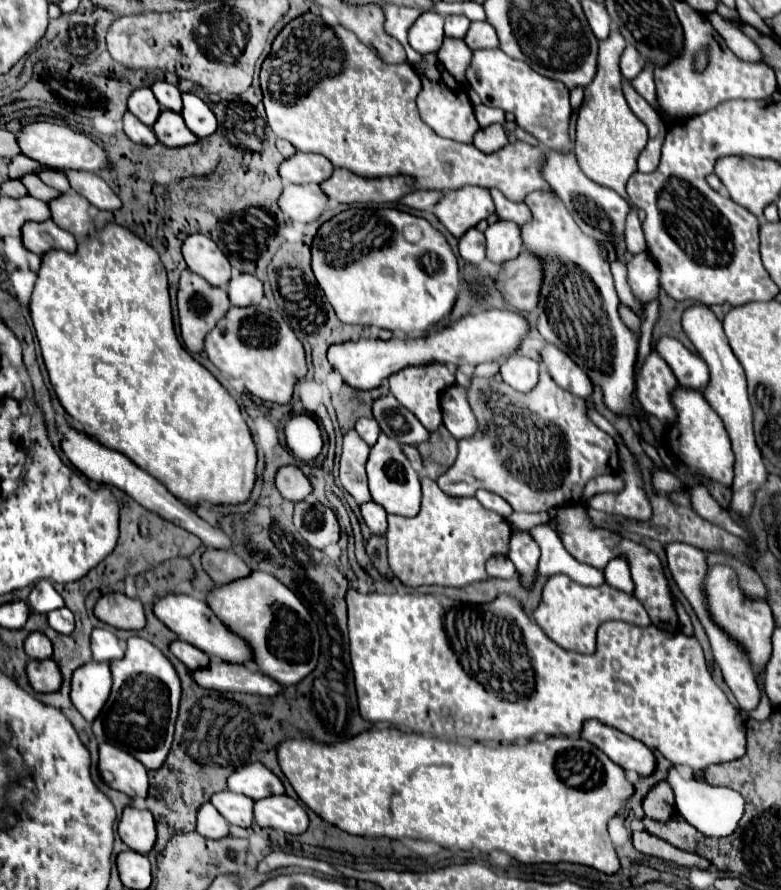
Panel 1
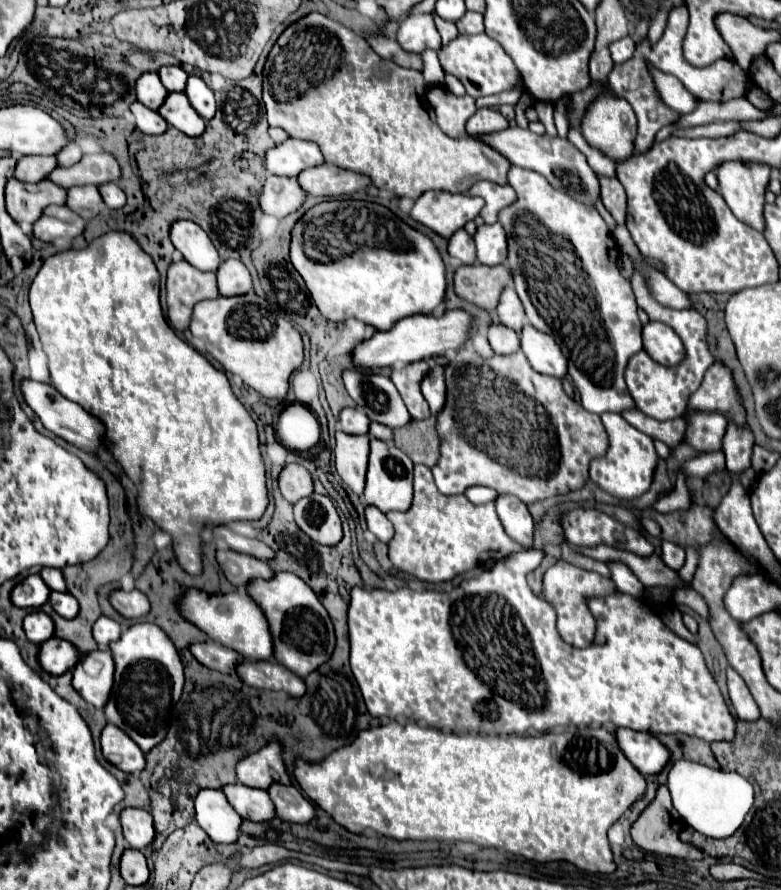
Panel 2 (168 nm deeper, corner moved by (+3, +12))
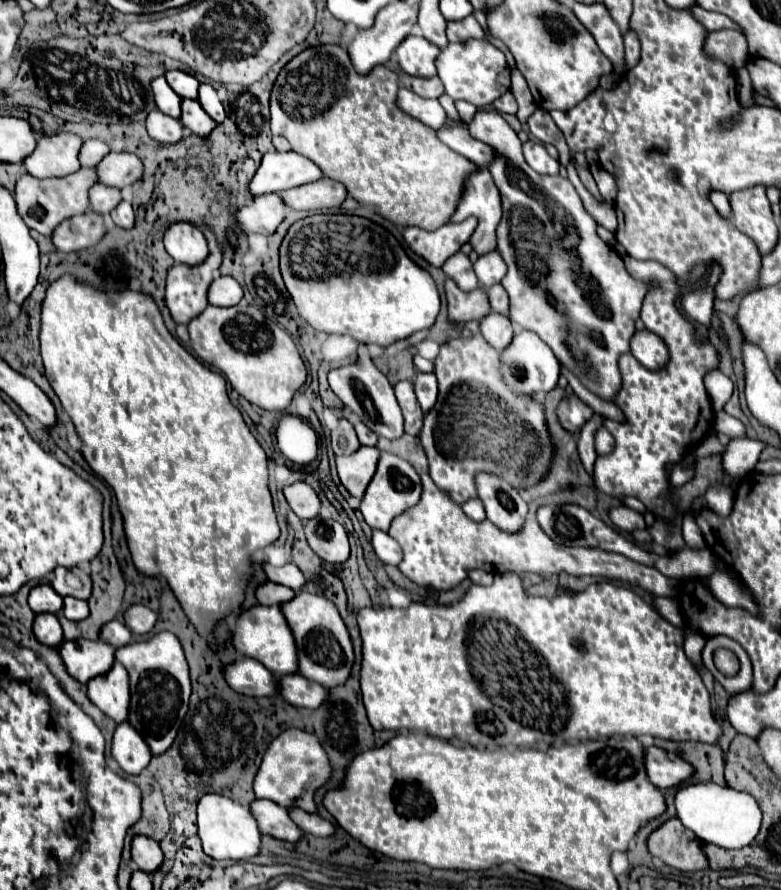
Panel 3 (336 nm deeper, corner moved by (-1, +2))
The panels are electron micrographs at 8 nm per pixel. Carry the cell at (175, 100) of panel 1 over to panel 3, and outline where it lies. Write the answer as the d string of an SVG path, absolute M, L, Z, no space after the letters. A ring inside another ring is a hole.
M170 70L166 72L166 80L180 98L198 98L200 82L196 80L196 76L182 70Z

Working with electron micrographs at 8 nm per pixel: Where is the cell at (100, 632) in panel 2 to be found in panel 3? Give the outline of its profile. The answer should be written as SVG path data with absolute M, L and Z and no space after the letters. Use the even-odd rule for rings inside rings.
M112 620L112 622L106 622L106 626L102 626L102 630L100 630L100 640L112 644L114 648L122 648L122 646L130 644L132 632L128 630L126 624L122 624L122 622L118 622L118 620Z

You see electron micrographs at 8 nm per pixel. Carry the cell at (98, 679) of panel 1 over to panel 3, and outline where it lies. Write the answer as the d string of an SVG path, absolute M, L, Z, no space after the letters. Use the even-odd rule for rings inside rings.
M120 662L96 678L88 682L88 698L116 724L128 718L130 710L130 684L128 672Z

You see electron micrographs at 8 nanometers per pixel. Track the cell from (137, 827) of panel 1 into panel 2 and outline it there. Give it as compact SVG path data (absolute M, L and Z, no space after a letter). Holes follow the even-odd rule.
M124 808L120 814L124 838L130 848L142 850L154 840L154 822L148 810L142 808Z

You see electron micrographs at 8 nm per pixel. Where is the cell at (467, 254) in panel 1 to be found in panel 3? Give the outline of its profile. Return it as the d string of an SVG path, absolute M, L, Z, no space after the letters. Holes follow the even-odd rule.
M456 252L454 256L450 256L444 266L442 266L444 274L448 278L452 278L456 282L456 286L462 290L462 292L470 292L470 290L476 290L480 284L478 284L478 278L474 274L474 268L472 268L472 262L466 254L462 252Z

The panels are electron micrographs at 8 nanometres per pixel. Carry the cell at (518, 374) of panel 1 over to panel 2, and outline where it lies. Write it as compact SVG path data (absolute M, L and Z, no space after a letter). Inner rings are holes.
M492 324L490 326L490 332L488 332L488 340L490 340L490 346L496 354L500 356L510 356L514 352L520 350L520 338L514 330L506 328L506 326L496 326Z

